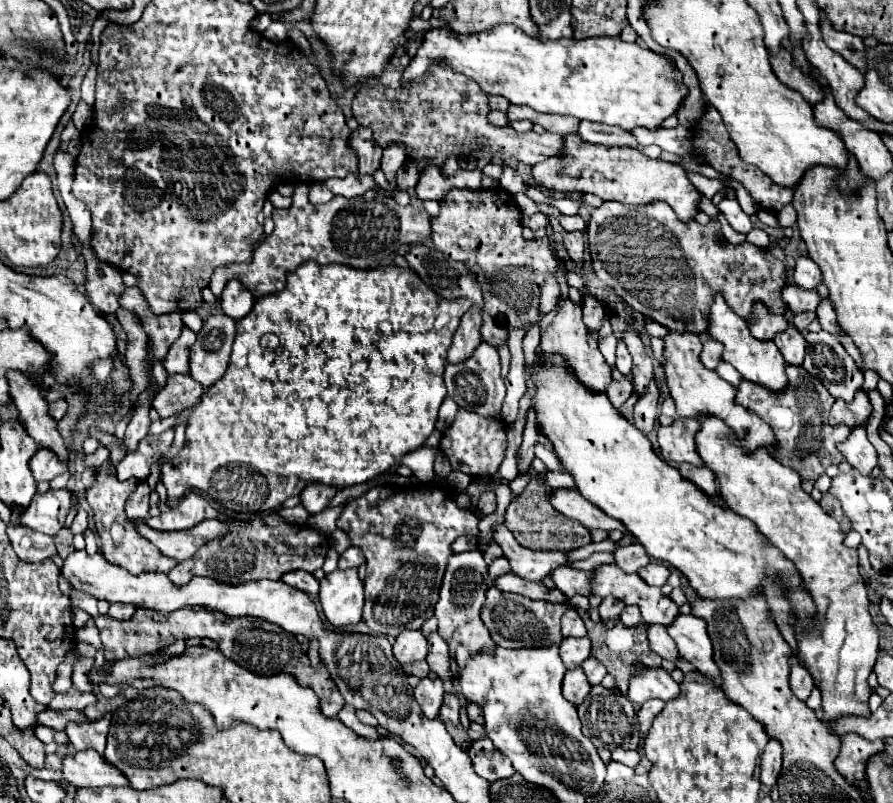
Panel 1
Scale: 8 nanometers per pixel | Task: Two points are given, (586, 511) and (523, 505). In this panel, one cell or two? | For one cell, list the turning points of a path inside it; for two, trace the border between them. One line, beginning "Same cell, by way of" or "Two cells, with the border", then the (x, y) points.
Two cells, with the border (551, 489), (550, 504), (560, 514), (563, 514), (563, 517), (578, 521), (589, 529)

